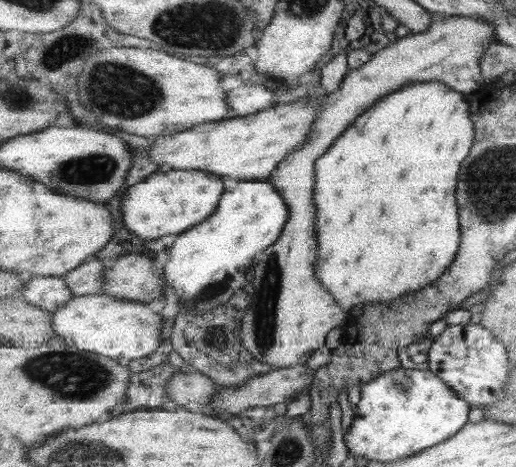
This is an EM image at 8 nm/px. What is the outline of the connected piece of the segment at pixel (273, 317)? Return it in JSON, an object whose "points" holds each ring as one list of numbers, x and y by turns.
{"points":[[435,16,429,29,423,33,409,33,398,39,393,45,378,51,366,63,351,73,345,75,343,85,337,93,329,94,321,111,317,113,317,119,313,123,313,131,309,133,309,139,305,145,292,151,278,166,278,169,270,178,270,183,276,187,289,208,289,219,285,224,283,233,272,247,265,250,256,260,251,274,254,293,251,294,252,304,247,310,243,325,242,336,244,346,249,353,264,366,264,368,277,369,287,368,295,363,305,364,313,355,313,351,321,349,327,343,327,335,335,329,342,327,347,317,346,312,337,298,325,287,318,278,316,263,319,254,319,236,316,232,318,211,316,208,316,185,317,173,315,164,327,151,357,122,357,119,365,114,369,108,374,107,379,99,384,98,391,92,399,91,409,84,432,82,437,80,449,87,456,89,462,94,471,94,479,91,488,81,484,78,481,60,486,51,486,43,489,39,497,40,497,32,493,24,474,18,473,16]]}

